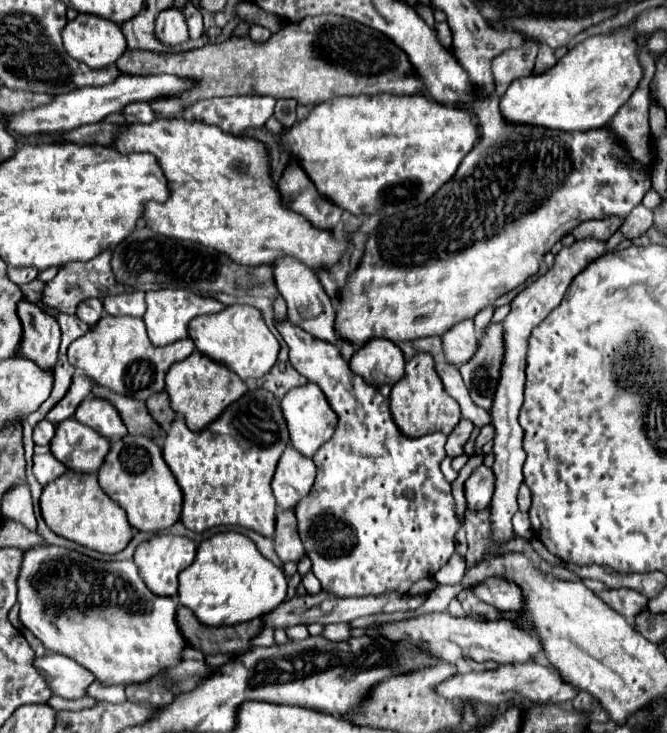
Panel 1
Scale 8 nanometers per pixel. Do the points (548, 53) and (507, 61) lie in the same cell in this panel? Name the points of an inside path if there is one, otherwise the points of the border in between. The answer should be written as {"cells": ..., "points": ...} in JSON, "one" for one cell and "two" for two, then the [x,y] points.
{"cells":"two","points":[[533,71],[535,66],[535,59],[537,58],[539,52],[539,45]]}

